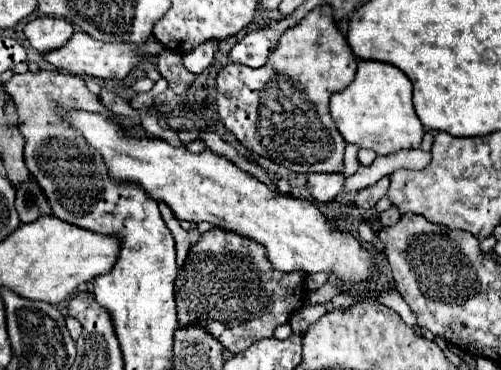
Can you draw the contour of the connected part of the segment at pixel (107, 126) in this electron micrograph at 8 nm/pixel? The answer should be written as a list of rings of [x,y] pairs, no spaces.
[[[84,110],[72,112],[72,126],[102,154],[110,176],[124,182],[138,182],[152,198],[164,200],[178,220],[210,222],[262,242],[272,266],[282,272],[304,270],[306,274],[316,274],[330,270],[354,288],[354,284],[362,284],[376,270],[362,242],[350,232],[338,230],[332,220],[322,216],[314,202],[272,192],[266,184],[212,150],[190,154],[186,148],[174,148],[160,138],[138,138],[124,132],[118,124]]]

